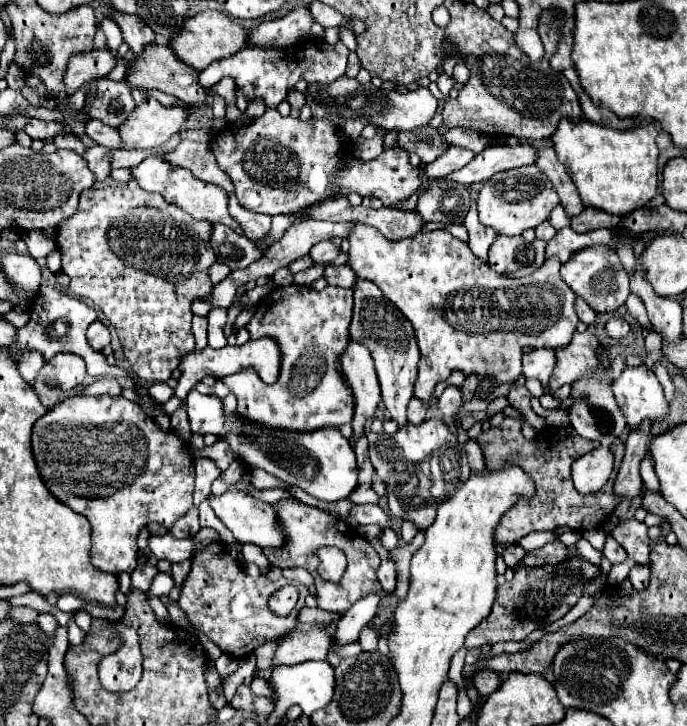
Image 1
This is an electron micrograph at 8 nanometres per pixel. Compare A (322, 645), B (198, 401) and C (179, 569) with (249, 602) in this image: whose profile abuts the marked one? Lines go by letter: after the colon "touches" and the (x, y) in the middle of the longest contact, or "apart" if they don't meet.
A: touches (290, 631)
B: apart
C: touches (187, 574)

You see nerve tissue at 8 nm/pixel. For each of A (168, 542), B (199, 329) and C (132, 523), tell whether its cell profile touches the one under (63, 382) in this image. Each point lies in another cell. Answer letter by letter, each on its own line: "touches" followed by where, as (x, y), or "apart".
A: apart
B: apart
C: touches (58, 401)

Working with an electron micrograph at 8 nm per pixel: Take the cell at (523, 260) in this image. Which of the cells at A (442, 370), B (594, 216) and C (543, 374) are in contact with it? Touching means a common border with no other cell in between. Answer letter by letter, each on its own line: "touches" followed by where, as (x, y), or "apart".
A: touches (492, 269)
B: apart
C: apart

